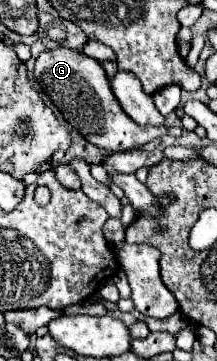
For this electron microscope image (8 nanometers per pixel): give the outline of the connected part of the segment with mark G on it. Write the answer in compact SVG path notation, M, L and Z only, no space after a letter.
M70 48L44 50L34 62L34 78L40 84L40 92L60 110L64 120L96 148L106 152L124 152L168 134L166 126L138 126L134 120L128 120L112 96L102 64L82 52L74 52Z

